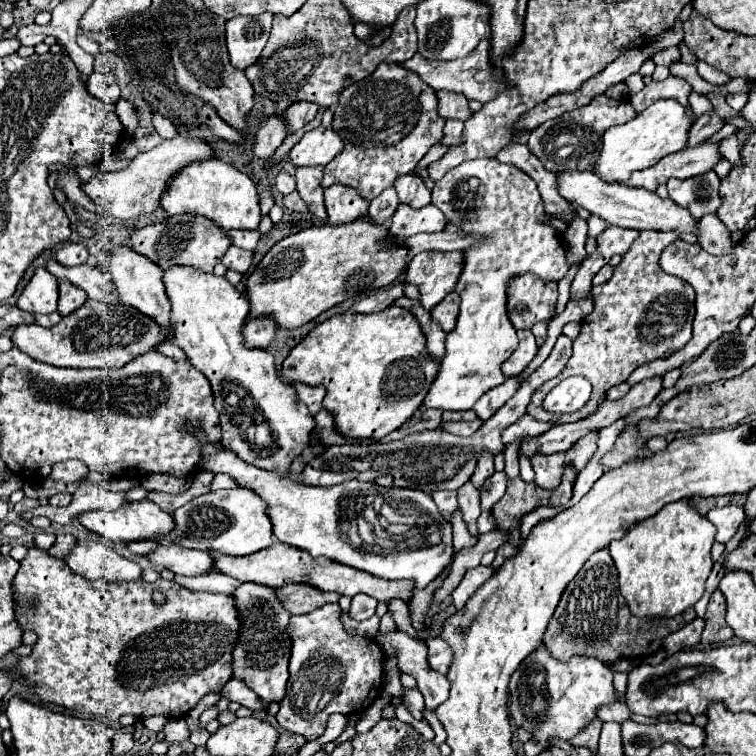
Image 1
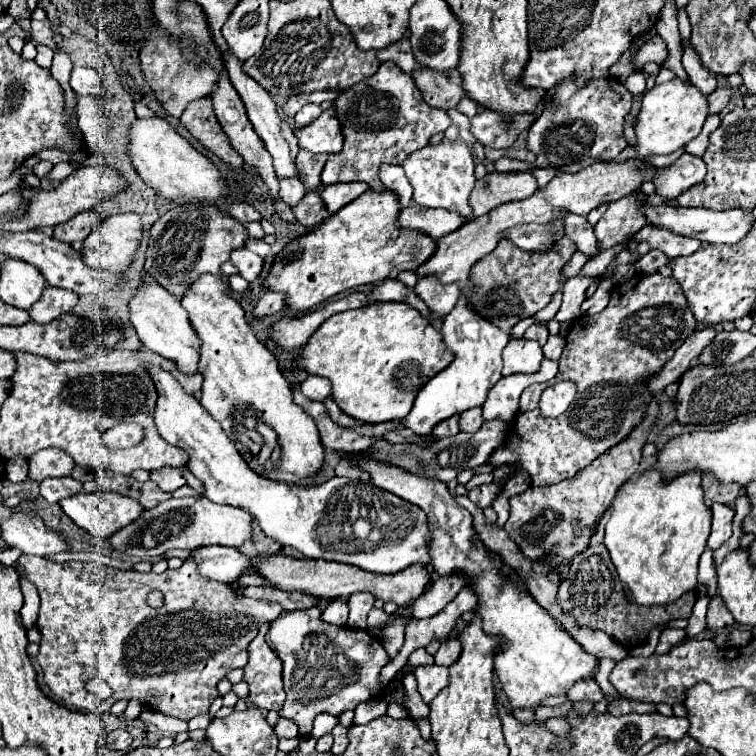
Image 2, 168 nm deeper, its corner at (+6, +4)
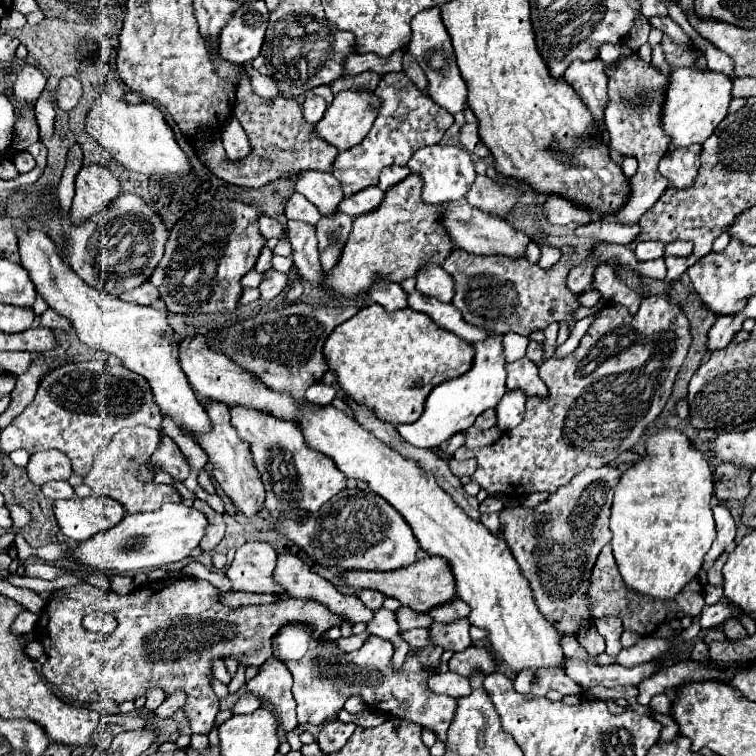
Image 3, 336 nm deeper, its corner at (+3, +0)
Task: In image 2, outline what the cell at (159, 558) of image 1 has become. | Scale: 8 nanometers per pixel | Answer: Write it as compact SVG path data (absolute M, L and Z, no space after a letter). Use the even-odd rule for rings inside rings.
M221 545L191 549L187 559L197 565L197 571L201 571L203 577L215 579L227 585L231 585L237 577L247 573L251 567L251 561L243 557L237 549L221 547Z

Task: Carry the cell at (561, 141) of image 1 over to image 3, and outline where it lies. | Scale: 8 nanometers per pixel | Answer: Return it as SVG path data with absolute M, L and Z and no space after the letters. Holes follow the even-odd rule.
M594 59L594 61L572 61L572 65L564 73L564 81L568 81L578 91L578 95L584 101L584 105L592 111L596 121L600 121L602 133L606 133L606 129L602 125L604 107L608 103L604 63L600 59Z

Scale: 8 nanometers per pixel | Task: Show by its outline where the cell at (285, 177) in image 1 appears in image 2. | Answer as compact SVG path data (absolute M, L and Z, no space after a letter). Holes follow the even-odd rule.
M281 179L281 199L287 205L295 205L301 201L301 197L305 195L305 187L301 185L299 179Z

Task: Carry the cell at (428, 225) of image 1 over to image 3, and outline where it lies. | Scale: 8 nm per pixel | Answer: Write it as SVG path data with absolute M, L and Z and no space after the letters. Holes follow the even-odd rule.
M466 199L454 201L452 205L446 207L442 223L446 225L446 231L450 235L450 239L454 241L456 247L466 249L468 253L476 253L476 255L484 255L484 253L496 253L496 255L506 255L512 259L520 259L526 255L526 245L528 245L528 237L520 231L514 231L504 219L484 213L480 209L474 209L466 203Z

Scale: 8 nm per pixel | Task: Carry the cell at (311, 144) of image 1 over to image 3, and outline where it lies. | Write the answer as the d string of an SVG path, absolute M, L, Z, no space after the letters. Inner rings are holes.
M340 91L316 125L316 133L340 151L350 149L366 137L378 109L380 99L374 91Z

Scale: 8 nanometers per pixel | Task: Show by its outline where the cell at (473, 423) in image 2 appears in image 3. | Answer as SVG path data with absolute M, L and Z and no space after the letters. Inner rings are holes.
M494 409L484 411L484 413L476 419L474 425L476 425L478 429L490 429L490 427L494 427L494 425L496 425L496 411L494 411Z

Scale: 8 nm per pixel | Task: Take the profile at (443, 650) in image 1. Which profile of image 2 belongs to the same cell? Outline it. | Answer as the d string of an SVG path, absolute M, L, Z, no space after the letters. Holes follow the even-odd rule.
M449 637L449 641L443 641L443 643L441 643L441 647L439 647L439 651L433 655L433 659L435 659L437 665L445 665L445 667L449 667L451 663L457 661L459 653L461 653L461 645L459 645L459 641L457 641L455 637Z

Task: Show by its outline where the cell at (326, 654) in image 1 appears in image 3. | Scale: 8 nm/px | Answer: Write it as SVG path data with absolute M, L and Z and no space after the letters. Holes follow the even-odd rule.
M294 623L278 631L278 635L272 639L272 647L274 657L282 661L294 677L292 693L296 699L300 725L322 725L332 721L346 699L358 693L370 707L376 705L374 709L386 715L390 713L394 717L404 717L420 723L422 727L430 729L438 741L446 741L448 725L452 723L452 717L456 713L456 699L448 695L436 695L428 689L428 677L434 675L440 667L440 657L444 649L440 649L440 645L432 645L427 628L411 629L409 652L400 671L392 667L394 645L374 635L370 635L358 651L342 653L334 645L334 641L314 639L312 631L306 629L306 625Z

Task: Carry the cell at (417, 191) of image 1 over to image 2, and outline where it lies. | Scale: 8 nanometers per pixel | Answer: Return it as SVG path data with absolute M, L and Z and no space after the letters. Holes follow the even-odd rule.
M381 165L379 179L383 181L385 189L389 189L389 191L393 191L397 195L401 207L411 205L413 187L409 185L409 179L405 177L405 171L401 169L401 165Z

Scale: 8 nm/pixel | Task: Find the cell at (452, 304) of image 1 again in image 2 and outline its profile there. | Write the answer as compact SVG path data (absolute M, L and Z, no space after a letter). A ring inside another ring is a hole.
M425 277L425 279L419 279L419 281L417 281L415 293L425 301L425 305L427 305L433 313L437 313L437 315L443 319L443 317L449 315L451 309L455 307L461 289L459 289L457 283L441 285L435 277Z

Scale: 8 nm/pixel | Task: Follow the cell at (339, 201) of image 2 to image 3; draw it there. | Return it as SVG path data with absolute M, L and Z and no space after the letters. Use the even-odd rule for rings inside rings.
M368 187L352 197L346 197L340 203L340 211L348 213L350 217L360 217L360 215L366 215L378 209L382 199L384 199L384 191L380 187Z

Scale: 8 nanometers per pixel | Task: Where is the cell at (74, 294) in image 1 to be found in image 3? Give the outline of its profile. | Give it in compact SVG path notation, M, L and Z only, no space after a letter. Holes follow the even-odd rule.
M46 309L42 315L40 315L40 325L42 327L48 327L48 329L52 329L52 331L70 331L72 329L72 325L70 325L70 321L68 319L64 319L64 317L60 317L58 313L54 313L52 309Z

